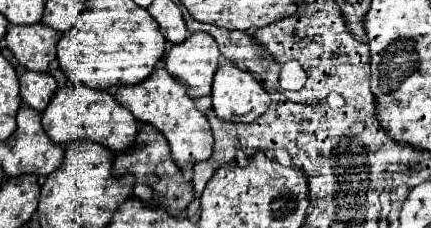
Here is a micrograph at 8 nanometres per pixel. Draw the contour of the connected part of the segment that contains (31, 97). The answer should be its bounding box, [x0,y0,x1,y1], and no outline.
[21,71,57,113]

